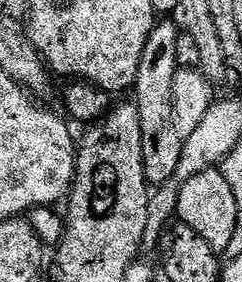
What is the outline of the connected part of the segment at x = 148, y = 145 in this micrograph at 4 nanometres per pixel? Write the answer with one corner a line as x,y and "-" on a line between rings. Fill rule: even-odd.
162,20
148,36
148,44
144,44
144,52
140,56
138,79
132,87
133,97
140,112
140,132
142,133
142,163
147,183
157,188
161,182
170,182
180,164
184,139
176,132
176,124
172,116
172,84
176,80
176,72
180,69
176,60
176,44
179,27
173,26
170,20

